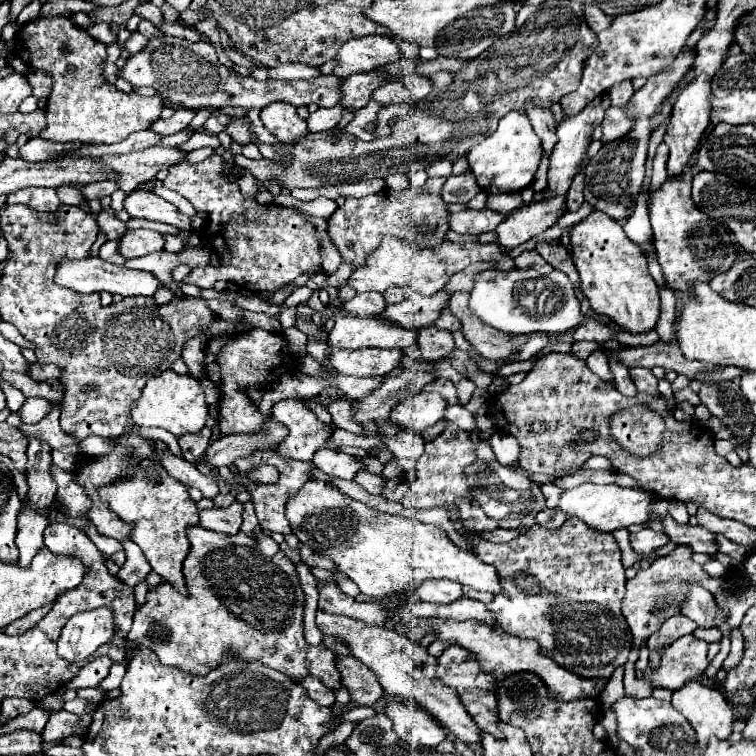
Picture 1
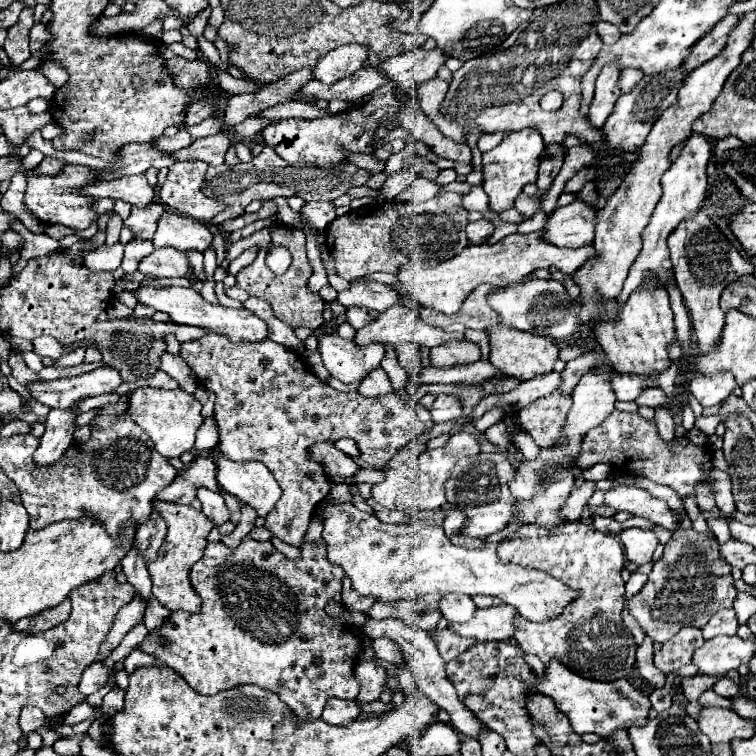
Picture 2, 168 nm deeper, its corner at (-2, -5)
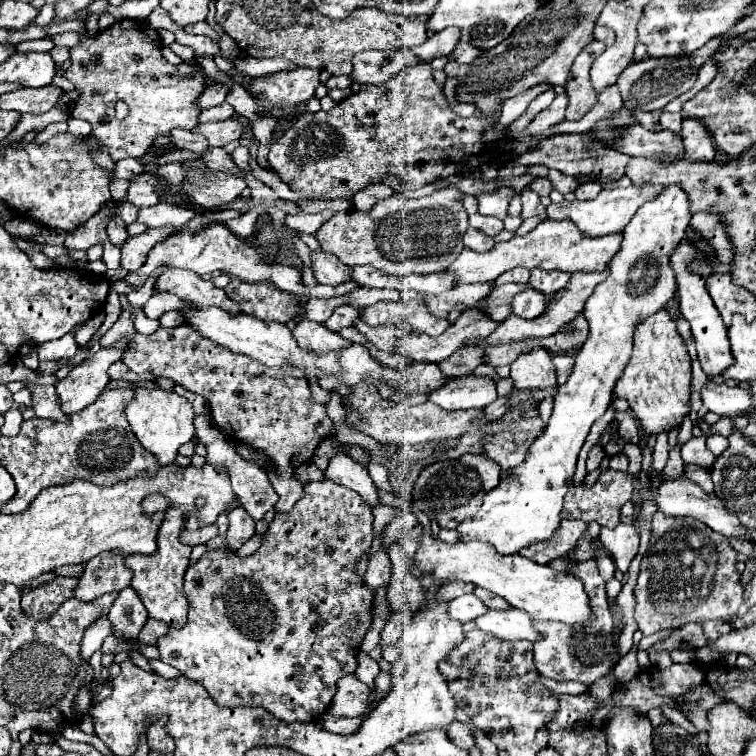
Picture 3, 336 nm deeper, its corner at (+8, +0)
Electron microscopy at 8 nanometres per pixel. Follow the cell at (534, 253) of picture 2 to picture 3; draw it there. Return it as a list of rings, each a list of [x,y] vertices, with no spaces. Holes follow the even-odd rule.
[[[542,221],[536,225],[536,229],[532,229],[530,233],[522,235],[522,237],[514,237],[510,241],[502,241],[496,243],[490,251],[472,251],[468,247],[462,249],[462,253],[456,257],[456,261],[444,269],[444,273],[454,277],[454,287],[462,285],[462,283],[490,283],[494,281],[498,275],[502,275],[508,269],[514,267],[526,267],[526,269],[534,269],[534,267],[542,267],[542,269],[556,269],[556,271],[564,271],[564,273],[576,273],[576,271],[602,271],[602,267],[606,267],[606,263],[618,253],[622,243],[622,235],[620,233],[612,233],[612,235],[604,235],[604,237],[594,237],[590,239],[588,235],[582,235],[582,231],[574,229],[570,221]]]

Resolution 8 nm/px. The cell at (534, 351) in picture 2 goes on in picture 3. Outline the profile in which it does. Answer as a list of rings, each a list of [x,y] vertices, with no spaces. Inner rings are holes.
[[[534,347],[528,353],[520,353],[510,365],[510,377],[518,389],[528,387],[552,387],[556,385],[556,371],[550,361],[550,353],[542,347]]]

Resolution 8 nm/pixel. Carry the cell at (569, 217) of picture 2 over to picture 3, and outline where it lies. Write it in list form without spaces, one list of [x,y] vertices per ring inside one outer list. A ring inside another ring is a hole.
[[[630,185],[626,189],[612,189],[612,191],[600,191],[596,199],[590,199],[590,201],[560,201],[560,203],[552,203],[550,207],[546,207],[546,213],[548,213],[548,219],[556,219],[556,221],[562,221],[562,219],[570,219],[584,235],[588,237],[602,237],[602,235],[608,235],[608,233],[620,233],[622,227],[626,227],[626,223],[634,217],[634,211],[638,211],[638,207],[646,201],[646,199],[652,199],[654,197],[654,191],[658,191],[656,185]]]

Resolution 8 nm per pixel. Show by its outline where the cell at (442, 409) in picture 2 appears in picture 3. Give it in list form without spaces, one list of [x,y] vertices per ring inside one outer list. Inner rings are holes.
[[[474,375],[458,377],[430,393],[430,401],[446,411],[472,409],[472,407],[482,409],[492,401],[496,401],[496,397],[498,395],[494,381],[488,377],[474,377]]]

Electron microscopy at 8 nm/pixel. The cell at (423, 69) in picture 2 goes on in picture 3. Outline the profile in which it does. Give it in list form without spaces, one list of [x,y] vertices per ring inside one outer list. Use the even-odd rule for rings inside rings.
[[[448,27],[446,31],[440,31],[440,33],[434,33],[430,39],[426,39],[422,45],[416,45],[412,47],[412,51],[416,53],[416,57],[422,61],[422,63],[430,63],[432,59],[436,57],[448,57],[456,43],[458,43],[458,29],[454,27]]]

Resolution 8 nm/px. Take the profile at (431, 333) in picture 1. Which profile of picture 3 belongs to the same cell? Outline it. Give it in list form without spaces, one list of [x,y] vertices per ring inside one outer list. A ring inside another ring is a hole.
[[[468,345],[464,349],[454,351],[454,355],[450,355],[448,359],[440,361],[438,367],[444,371],[444,375],[458,377],[470,373],[476,365],[480,365],[482,357],[484,357],[484,349],[480,345]]]

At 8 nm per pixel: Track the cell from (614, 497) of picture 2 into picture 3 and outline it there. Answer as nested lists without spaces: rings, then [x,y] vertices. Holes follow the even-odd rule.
[[[626,443],[622,451],[629,459],[628,471],[634,477],[634,485],[636,485],[636,499],[638,501],[648,501],[648,499],[654,499],[656,503],[656,509],[662,511],[666,517],[692,517],[692,519],[698,519],[702,523],[706,523],[712,531],[716,533],[722,533],[726,537],[740,537],[740,539],[748,539],[746,537],[746,529],[742,527],[742,523],[732,515],[728,513],[722,505],[718,505],[718,497],[716,495],[708,495],[704,493],[696,483],[688,481],[688,479],[670,479],[670,481],[664,481],[662,485],[658,485],[656,489],[652,485],[644,487],[638,479],[638,473],[641,470],[642,451],[638,445]]]

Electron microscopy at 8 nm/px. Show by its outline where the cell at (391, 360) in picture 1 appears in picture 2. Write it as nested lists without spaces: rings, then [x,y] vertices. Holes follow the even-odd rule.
[[[322,334],[318,338],[318,352],[326,370],[340,382],[356,382],[366,378],[384,358],[382,344],[366,344],[366,348],[360,348],[338,334]]]

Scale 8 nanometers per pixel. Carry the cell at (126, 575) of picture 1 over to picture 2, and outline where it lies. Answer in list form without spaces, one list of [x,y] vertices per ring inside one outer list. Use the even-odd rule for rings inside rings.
[[[134,598],[130,604],[126,604],[116,614],[116,620],[112,622],[112,632],[108,632],[108,636],[104,638],[104,644],[100,644],[100,660],[98,662],[104,662],[116,650],[116,646],[124,640],[126,632],[144,620],[144,610],[146,610],[146,604],[140,602],[138,598]]]

